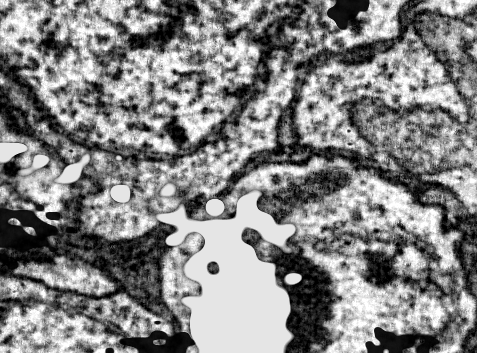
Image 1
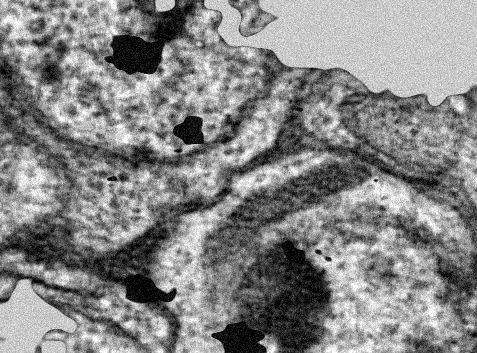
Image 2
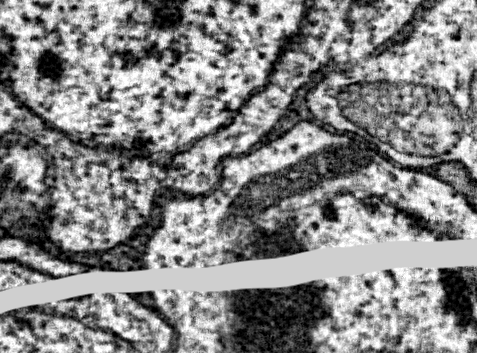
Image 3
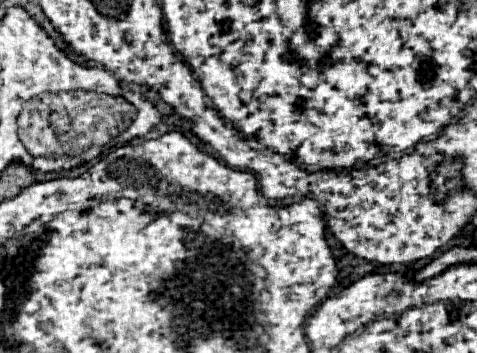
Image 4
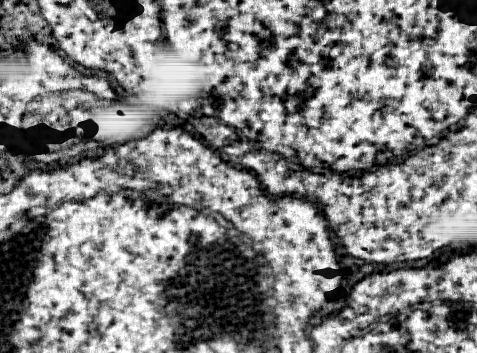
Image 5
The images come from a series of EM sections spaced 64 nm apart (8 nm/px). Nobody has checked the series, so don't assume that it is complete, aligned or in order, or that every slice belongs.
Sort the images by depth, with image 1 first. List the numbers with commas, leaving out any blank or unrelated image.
1, 2, 3, 4, 5

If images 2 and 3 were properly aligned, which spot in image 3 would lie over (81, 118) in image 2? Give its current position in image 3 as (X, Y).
(79, 109)

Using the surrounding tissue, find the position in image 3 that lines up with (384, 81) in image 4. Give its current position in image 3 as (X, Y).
(91, 73)

